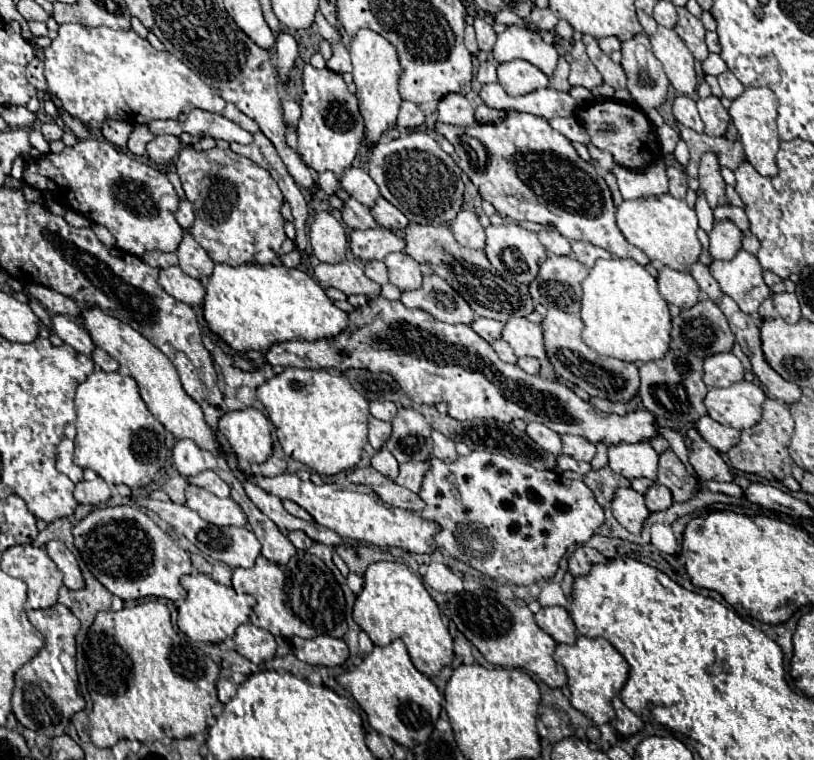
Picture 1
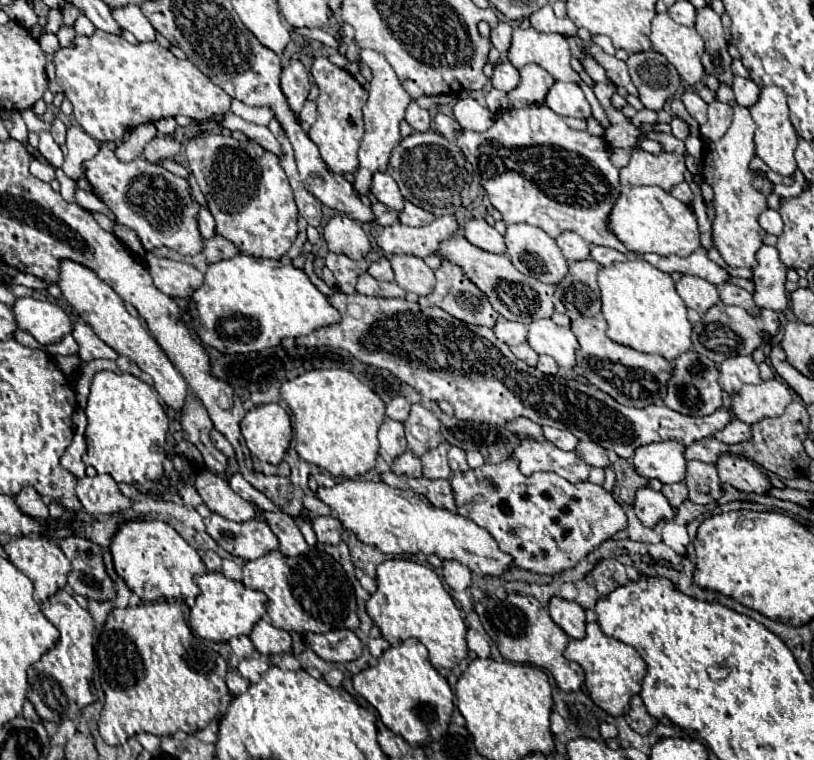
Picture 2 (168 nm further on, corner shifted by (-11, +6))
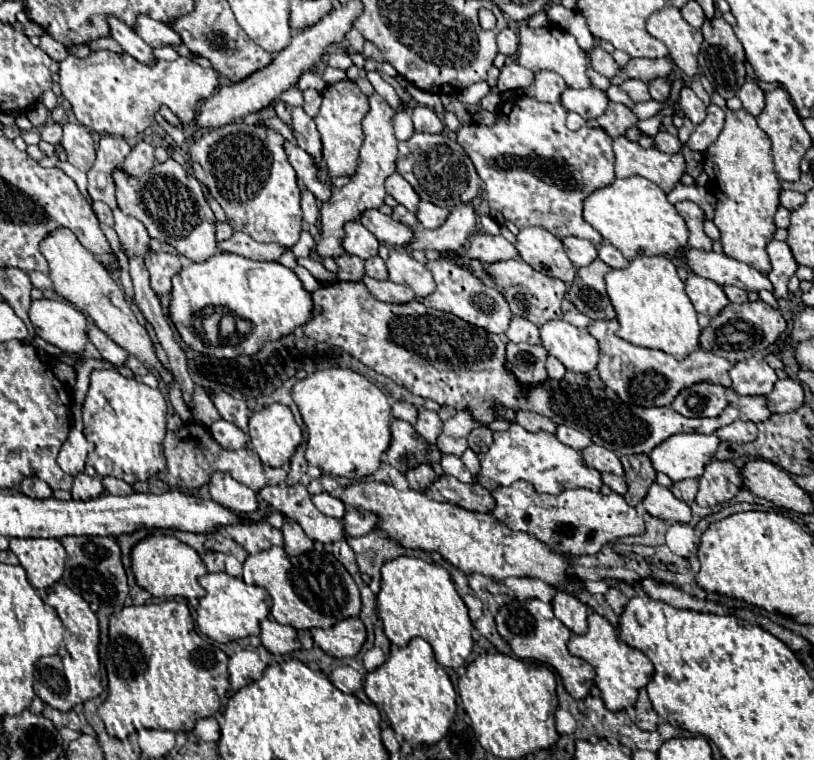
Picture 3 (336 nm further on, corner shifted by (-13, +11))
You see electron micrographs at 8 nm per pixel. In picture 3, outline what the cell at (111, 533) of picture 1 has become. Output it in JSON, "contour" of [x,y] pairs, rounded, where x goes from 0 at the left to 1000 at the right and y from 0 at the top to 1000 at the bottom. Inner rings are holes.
{"contour":[[[192,703],[192,705],[182,705],[172,711],[162,721],[162,750],[165,750],[170,771],[182,776],[187,784],[194,784],[194,787],[224,784],[229,789],[251,784],[251,774],[243,768],[243,761],[256,753],[251,747],[251,739],[241,729],[241,724],[216,711],[214,705]]]}

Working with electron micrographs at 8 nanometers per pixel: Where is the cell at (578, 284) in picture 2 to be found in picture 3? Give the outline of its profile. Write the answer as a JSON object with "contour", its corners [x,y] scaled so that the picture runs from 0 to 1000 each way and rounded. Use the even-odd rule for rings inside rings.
{"contour":[[[732,339],[725,350],[710,355],[708,368],[698,379],[698,395],[727,421],[757,418],[757,411],[744,387],[742,363],[749,358],[747,347]]]}

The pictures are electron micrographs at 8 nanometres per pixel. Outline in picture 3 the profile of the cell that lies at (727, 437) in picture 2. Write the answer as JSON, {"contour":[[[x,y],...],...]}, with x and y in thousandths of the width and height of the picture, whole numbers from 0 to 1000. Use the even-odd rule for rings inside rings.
{"contour":[[[899,555],[894,561],[887,561],[880,566],[880,574],[889,582],[904,582],[904,584],[916,584],[929,579],[931,574],[931,563],[926,555]]]}

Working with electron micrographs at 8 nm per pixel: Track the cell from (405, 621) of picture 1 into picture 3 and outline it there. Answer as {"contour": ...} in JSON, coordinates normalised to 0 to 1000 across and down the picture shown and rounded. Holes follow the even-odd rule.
{"contour":[[[491,732],[486,737],[479,737],[469,747],[469,776],[464,782],[464,808],[472,818],[472,834],[477,842],[486,850],[499,850],[506,839],[516,837],[533,853],[536,871],[545,879],[563,879],[572,871],[572,866],[580,858],[580,818],[575,813],[575,800],[563,784],[558,766],[553,755],[541,742],[526,742],[518,734],[506,732]]]}

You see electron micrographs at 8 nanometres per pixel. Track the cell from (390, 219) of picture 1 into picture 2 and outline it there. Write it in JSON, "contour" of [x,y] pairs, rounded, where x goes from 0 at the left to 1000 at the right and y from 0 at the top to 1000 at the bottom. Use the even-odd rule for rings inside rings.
{"contour":[[[496,264],[496,272],[494,272],[489,288],[496,296],[518,299],[518,296],[526,296],[528,291],[533,291],[533,283],[526,280],[526,278],[521,278],[521,275],[516,275],[516,272],[511,272],[511,270],[506,270],[504,264]]]}

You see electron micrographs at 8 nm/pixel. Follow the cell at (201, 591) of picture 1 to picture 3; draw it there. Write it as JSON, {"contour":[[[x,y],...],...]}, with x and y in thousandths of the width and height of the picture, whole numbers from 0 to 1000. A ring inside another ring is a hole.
{"contour":[[[278,753],[248,758],[246,771],[253,776],[253,784],[246,787],[246,795],[241,800],[241,821],[251,837],[265,845],[285,845],[292,839],[319,834],[319,818],[332,808],[334,797],[334,787],[324,774],[305,771],[297,761],[280,758]]]}

